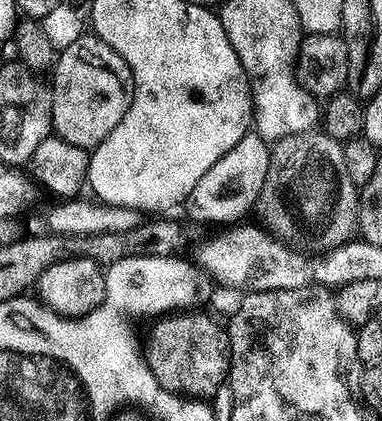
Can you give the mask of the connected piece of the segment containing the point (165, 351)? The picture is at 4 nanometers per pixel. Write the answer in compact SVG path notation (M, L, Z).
M183 311L152 322L149 345L147 341L143 349L145 362L159 387L169 393L182 399L211 399L229 376L229 339L208 312L193 312L197 311Z

